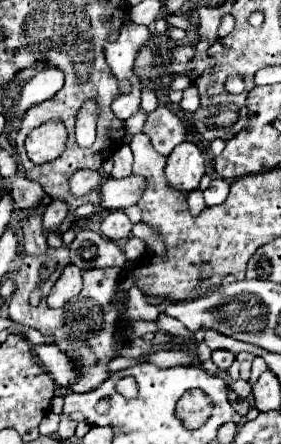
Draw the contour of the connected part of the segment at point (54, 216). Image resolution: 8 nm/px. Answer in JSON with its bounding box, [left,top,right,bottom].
[43,201,67,231]

